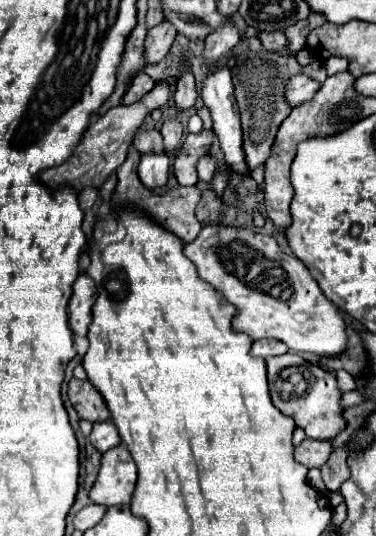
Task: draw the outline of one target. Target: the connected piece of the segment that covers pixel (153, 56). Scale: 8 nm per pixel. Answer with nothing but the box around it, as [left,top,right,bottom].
[143,20,177,64]

